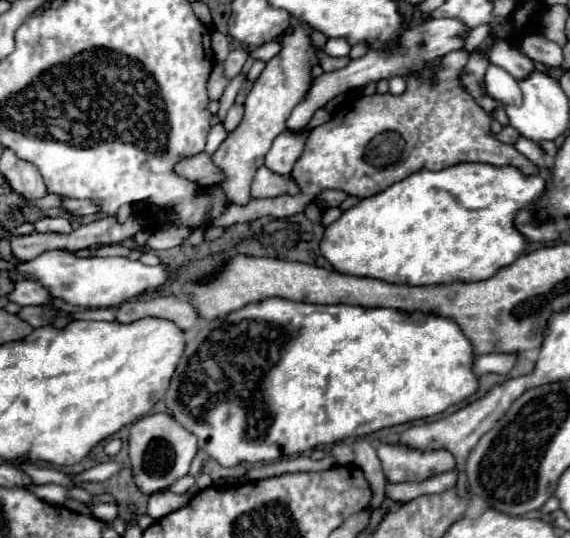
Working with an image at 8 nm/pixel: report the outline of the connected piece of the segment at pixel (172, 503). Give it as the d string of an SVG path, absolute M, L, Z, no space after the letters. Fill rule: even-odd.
M159 491L159 493L153 493L149 497L147 515L157 521L157 519L169 515L171 511L181 509L185 503L187 503L187 497L185 495L175 495L171 491Z

